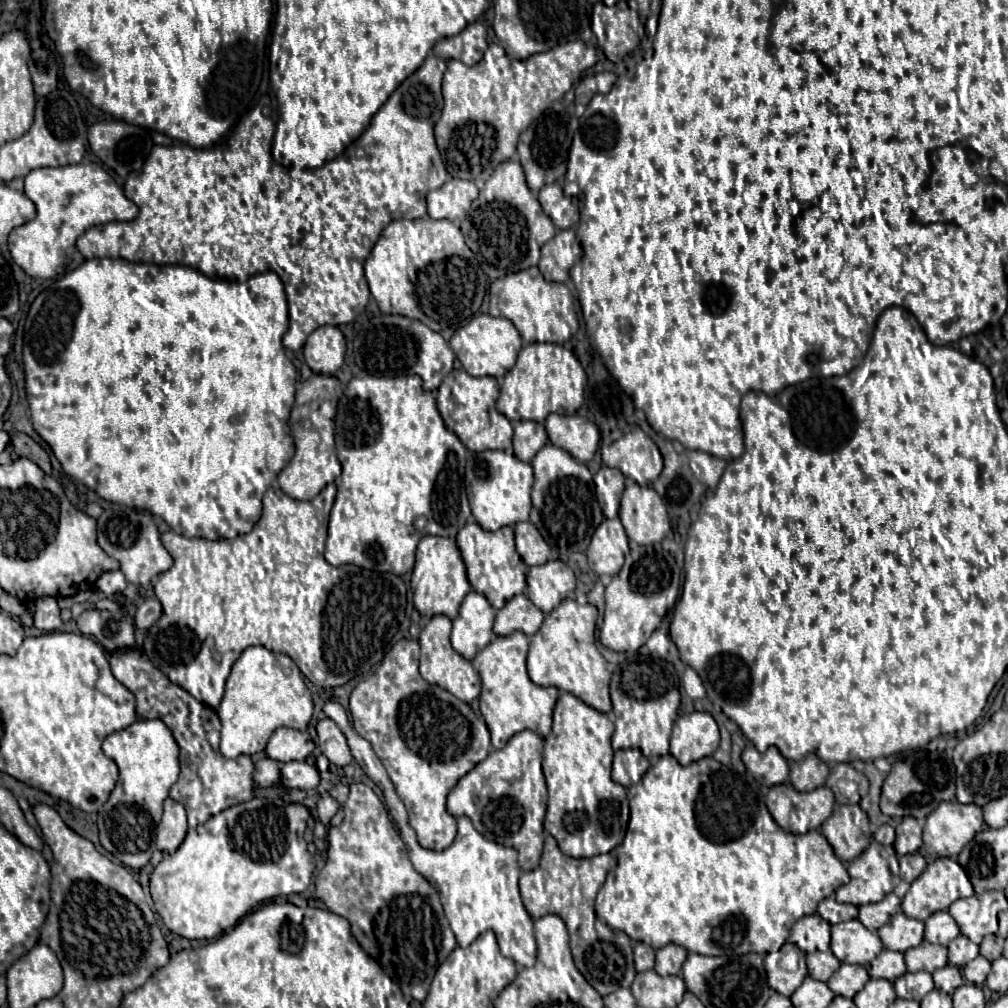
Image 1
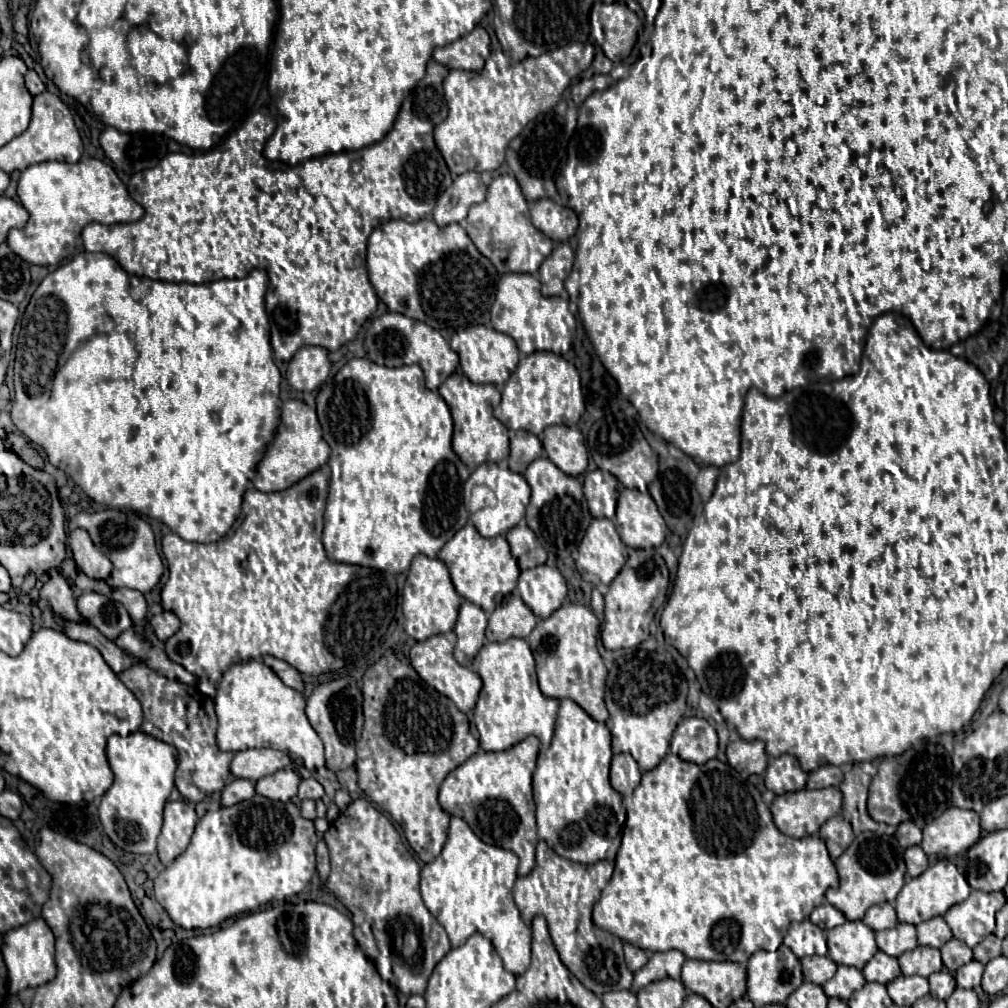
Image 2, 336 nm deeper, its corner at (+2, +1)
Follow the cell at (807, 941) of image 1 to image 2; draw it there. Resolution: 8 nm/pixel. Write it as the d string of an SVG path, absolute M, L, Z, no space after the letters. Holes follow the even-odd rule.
M804 919L800 923L792 923L788 927L788 933L784 937L784 945L794 951L796 957L806 955L826 955L826 935L824 931L810 923L810 919Z

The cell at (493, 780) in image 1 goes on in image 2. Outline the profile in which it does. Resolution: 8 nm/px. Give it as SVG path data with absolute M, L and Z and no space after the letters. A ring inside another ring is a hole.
M526 737L506 751L478 751L466 763L456 767L442 783L438 801L448 815L462 817L472 831L488 845L510 849L520 857L520 875L528 875L534 867L536 806L532 799L532 773L536 767L540 741Z

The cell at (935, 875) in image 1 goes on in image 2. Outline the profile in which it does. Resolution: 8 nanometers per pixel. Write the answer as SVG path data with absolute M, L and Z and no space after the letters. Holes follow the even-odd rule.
M940 859L934 865L930 865L922 875L908 879L908 883L898 893L894 907L900 923L918 925L936 915L944 915L952 905L968 899L968 895L970 895L970 885L966 883L966 875L952 861Z

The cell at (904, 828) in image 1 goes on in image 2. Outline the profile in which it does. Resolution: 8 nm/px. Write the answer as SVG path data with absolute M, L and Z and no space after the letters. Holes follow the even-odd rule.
M904 821L904 823L898 825L898 831L896 831L894 837L898 839L898 843L902 847L912 847L912 845L920 845L922 831L912 821Z

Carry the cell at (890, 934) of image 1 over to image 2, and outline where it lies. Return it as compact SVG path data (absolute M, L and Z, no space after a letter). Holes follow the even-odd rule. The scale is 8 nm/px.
M898 923L892 929L886 931L878 931L876 933L876 943L878 947L892 957L898 957L904 951L910 951L918 945L916 941L916 927L908 925L908 923Z

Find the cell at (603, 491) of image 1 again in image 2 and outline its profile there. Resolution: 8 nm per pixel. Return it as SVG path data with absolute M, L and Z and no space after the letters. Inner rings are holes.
M602 469L590 471L584 477L584 495L594 517L614 517L616 497L618 497L618 479Z

